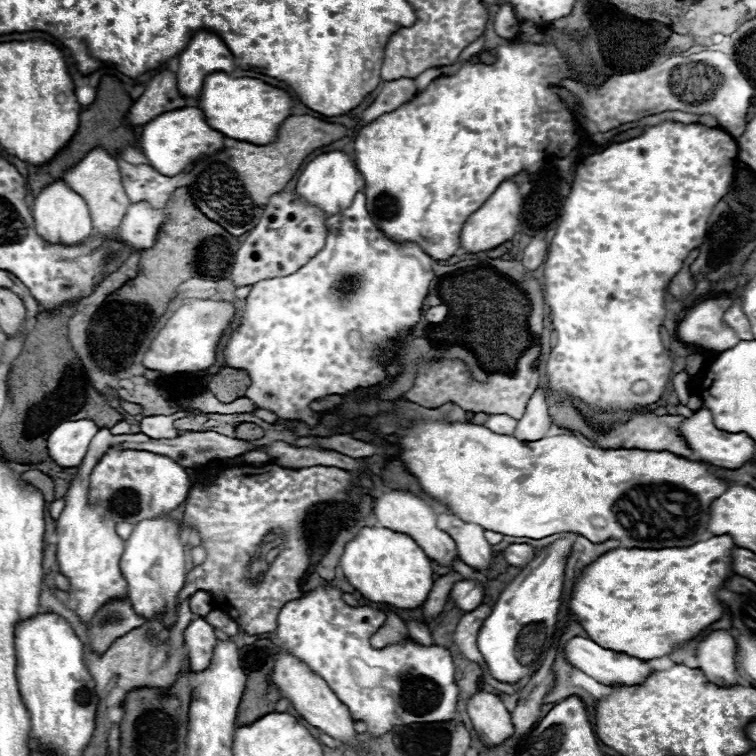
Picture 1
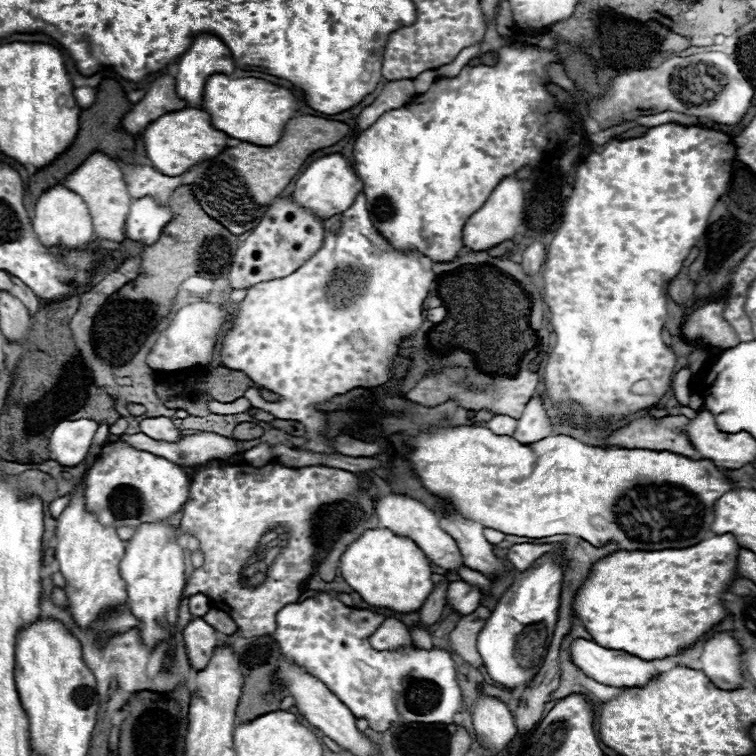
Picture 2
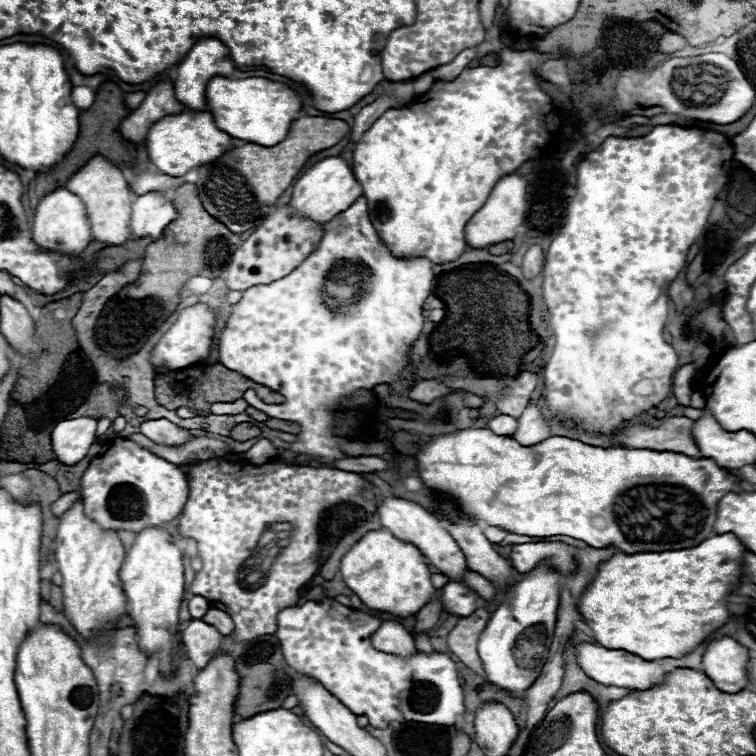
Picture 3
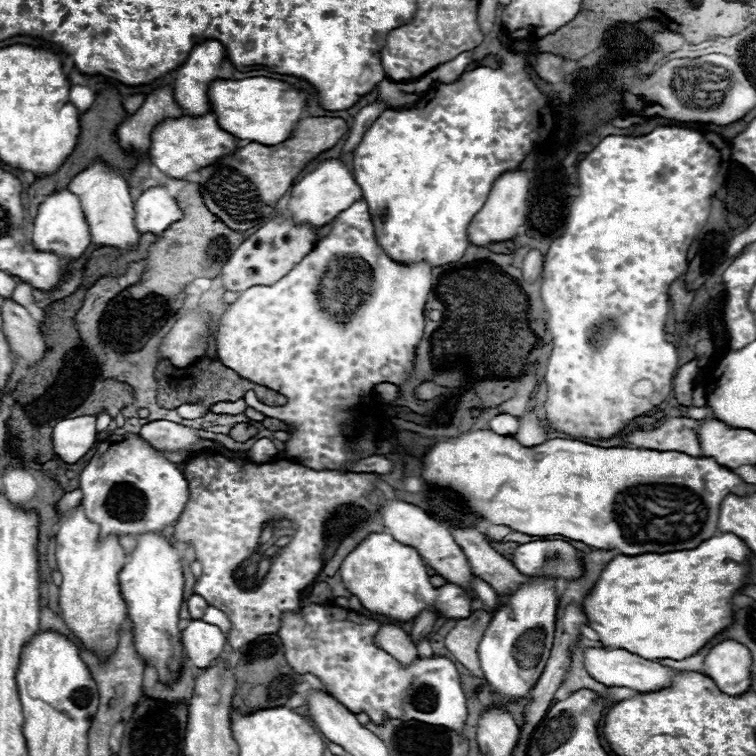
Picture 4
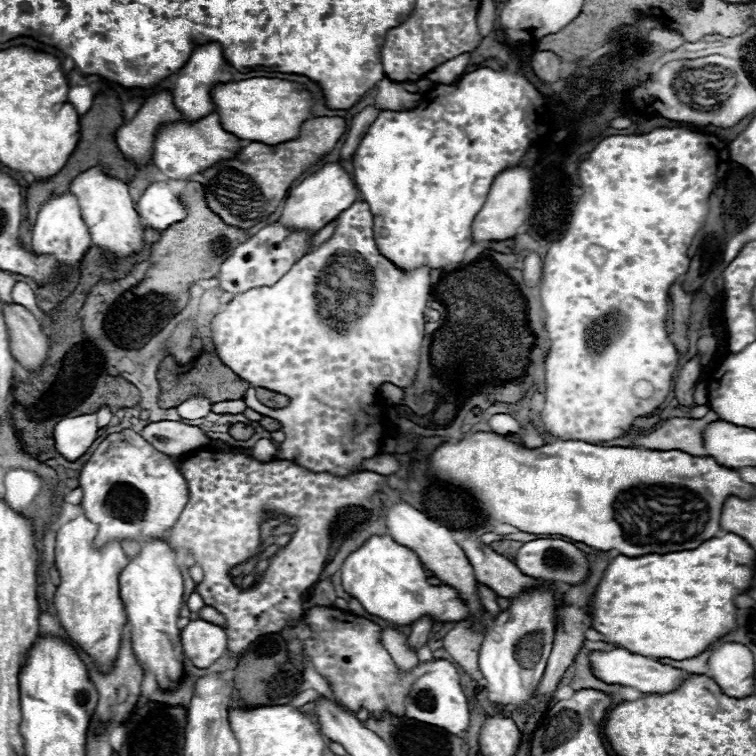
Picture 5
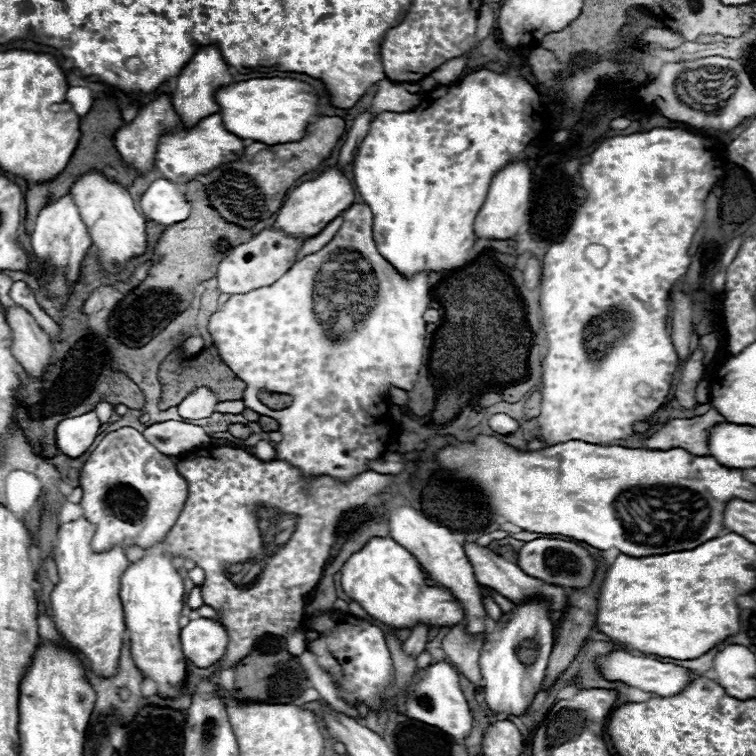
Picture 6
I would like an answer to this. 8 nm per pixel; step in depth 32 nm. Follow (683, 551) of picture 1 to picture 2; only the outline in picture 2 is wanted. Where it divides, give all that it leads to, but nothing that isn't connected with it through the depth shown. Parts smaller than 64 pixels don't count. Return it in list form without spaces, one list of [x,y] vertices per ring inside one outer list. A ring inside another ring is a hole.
[[[732,534],[712,536],[690,548],[666,550],[616,550],[600,558],[574,598],[574,612],[592,640],[610,650],[624,650],[642,660],[656,660],[676,654],[680,648],[692,646],[724,616],[726,608],[720,594],[738,576],[736,574],[736,544]]]

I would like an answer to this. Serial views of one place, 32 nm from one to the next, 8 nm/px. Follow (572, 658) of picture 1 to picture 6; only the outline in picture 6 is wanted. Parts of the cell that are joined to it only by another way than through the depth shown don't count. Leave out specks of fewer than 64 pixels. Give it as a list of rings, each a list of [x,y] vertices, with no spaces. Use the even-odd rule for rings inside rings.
[[[614,650],[606,656],[596,656],[596,668],[600,670],[600,674],[606,678],[606,680],[612,680],[612,682],[624,682],[628,686],[634,686],[634,688],[640,688],[644,692],[656,692],[658,696],[668,696],[668,694],[678,694],[692,678],[696,678],[698,674],[694,672],[688,672],[680,666],[674,666],[674,664],[664,664],[664,662],[658,662],[656,658],[650,658],[650,656],[638,656],[638,654],[630,654],[628,650]]]

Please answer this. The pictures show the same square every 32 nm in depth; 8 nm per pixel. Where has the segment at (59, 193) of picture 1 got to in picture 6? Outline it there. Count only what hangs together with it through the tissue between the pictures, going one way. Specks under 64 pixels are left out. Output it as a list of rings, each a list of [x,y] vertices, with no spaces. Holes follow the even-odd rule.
[[[66,194],[58,200],[46,204],[36,218],[36,226],[34,226],[30,238],[32,238],[34,256],[50,258],[50,264],[54,268],[52,276],[42,280],[42,286],[46,286],[52,292],[52,296],[64,298],[64,294],[70,292],[70,284],[80,276],[82,260],[84,260],[88,248],[92,246],[90,234],[88,234],[82,218],[80,218],[80,212],[78,212],[74,198],[70,194]]]

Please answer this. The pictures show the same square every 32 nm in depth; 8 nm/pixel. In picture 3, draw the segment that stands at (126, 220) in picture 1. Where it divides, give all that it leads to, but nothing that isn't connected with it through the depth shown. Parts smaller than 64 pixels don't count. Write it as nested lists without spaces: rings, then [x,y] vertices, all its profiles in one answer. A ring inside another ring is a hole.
[[[156,192],[144,194],[132,202],[130,228],[136,238],[150,236],[152,240],[158,240],[162,230],[176,218],[178,218],[178,214],[168,198],[156,194]]]

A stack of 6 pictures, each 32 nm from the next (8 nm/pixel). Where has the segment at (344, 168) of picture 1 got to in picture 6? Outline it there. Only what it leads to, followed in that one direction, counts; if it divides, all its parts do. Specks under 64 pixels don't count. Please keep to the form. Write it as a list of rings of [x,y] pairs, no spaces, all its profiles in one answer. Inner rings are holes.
[[[338,166],[324,168],[316,178],[310,178],[302,182],[298,188],[294,188],[288,198],[284,200],[284,206],[280,208],[280,214],[276,218],[276,226],[280,226],[286,234],[296,234],[302,238],[316,236],[328,222],[332,222],[340,212],[344,212],[354,202],[354,190],[350,180],[344,176],[344,172]]]

